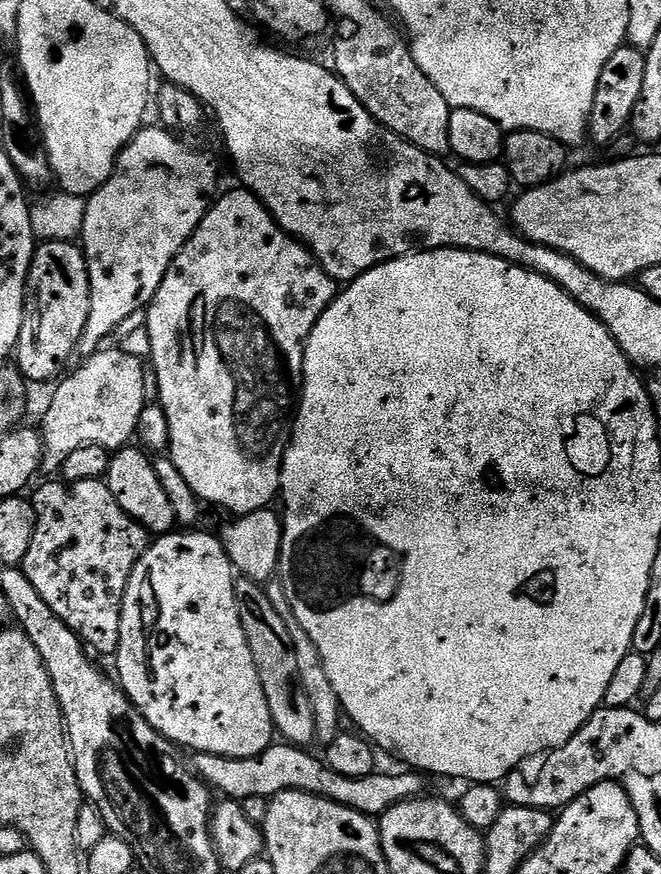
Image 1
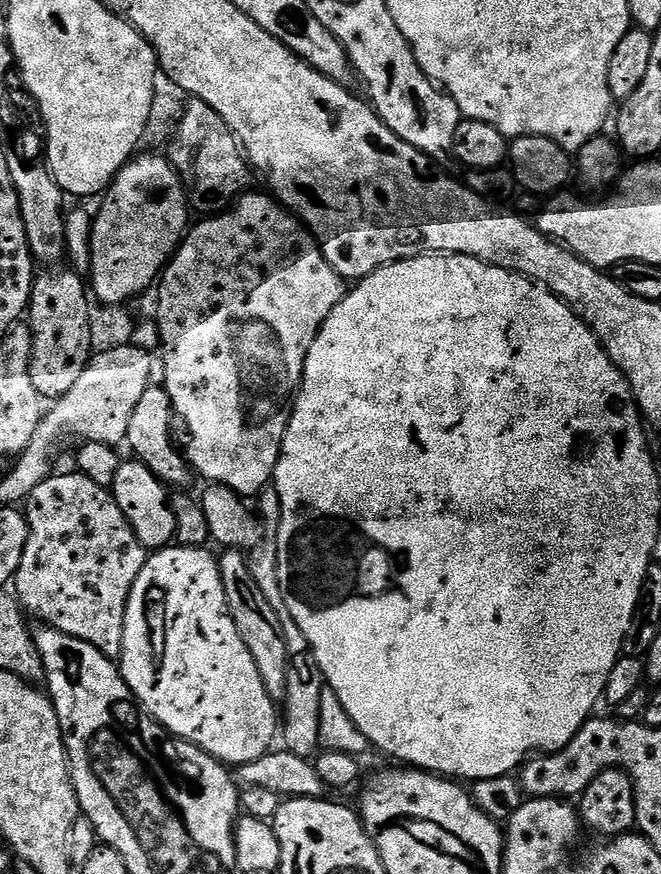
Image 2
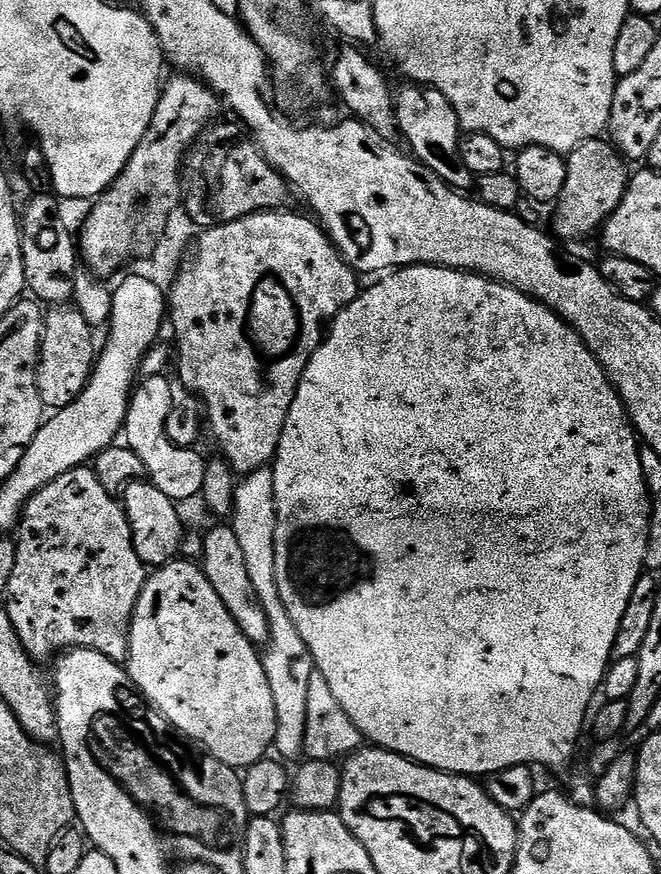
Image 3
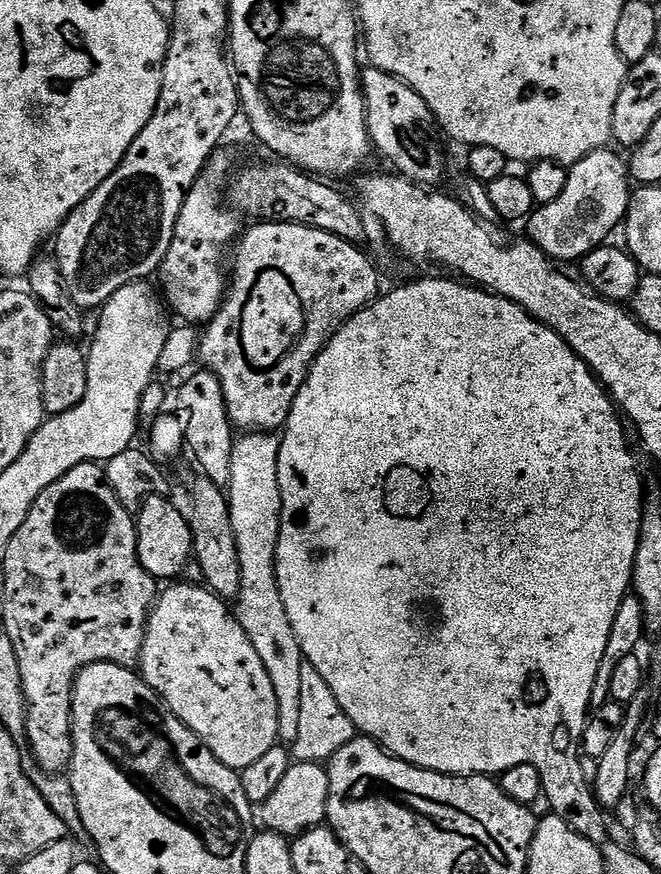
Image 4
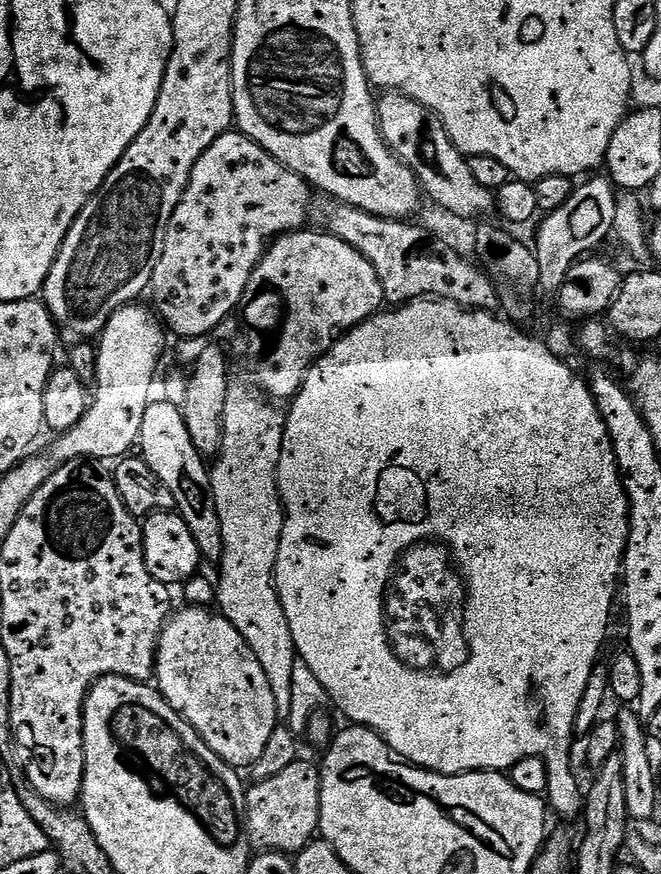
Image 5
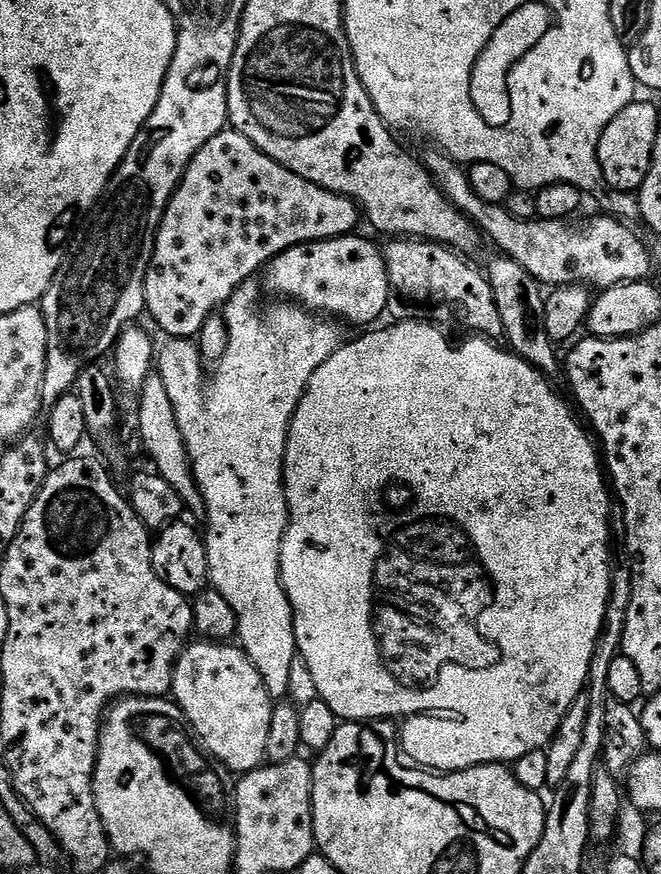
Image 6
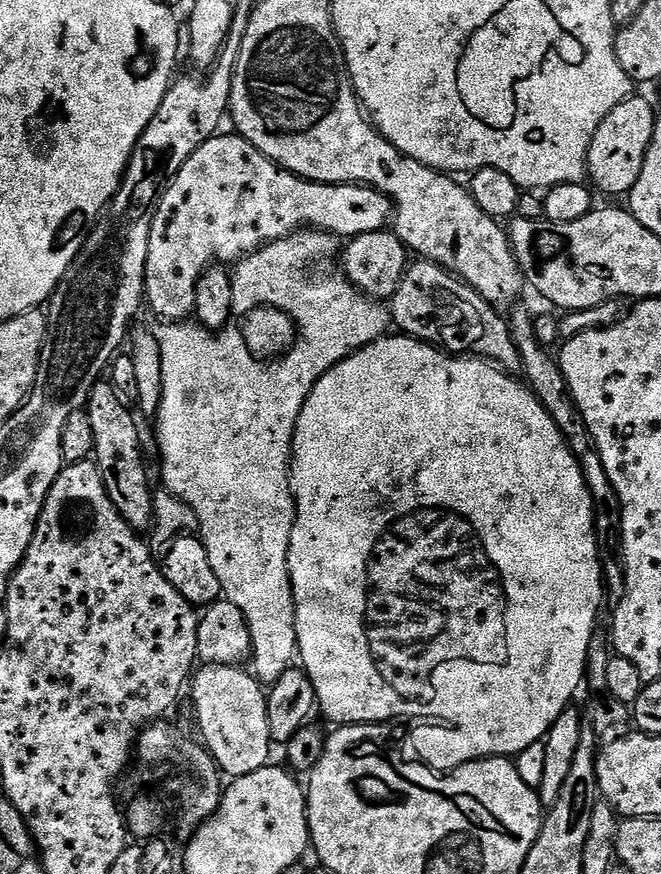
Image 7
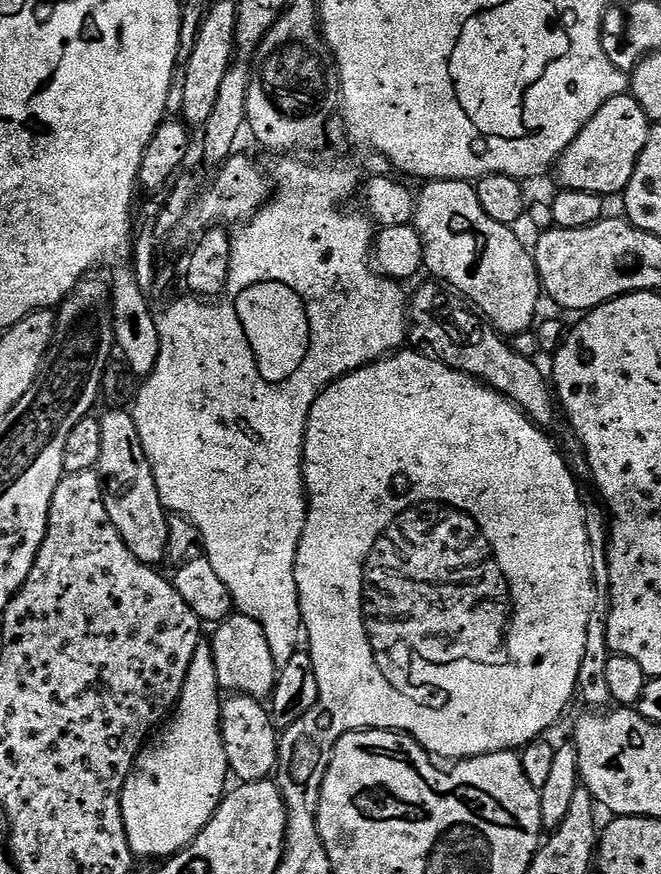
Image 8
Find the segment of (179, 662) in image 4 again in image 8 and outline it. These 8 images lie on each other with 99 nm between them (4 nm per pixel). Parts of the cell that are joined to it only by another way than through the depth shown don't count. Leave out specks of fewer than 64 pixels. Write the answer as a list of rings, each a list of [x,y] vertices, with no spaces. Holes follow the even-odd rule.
[[[232,694],[220,704],[220,743],[237,781],[267,780],[275,773],[278,728],[269,709],[252,696]]]

